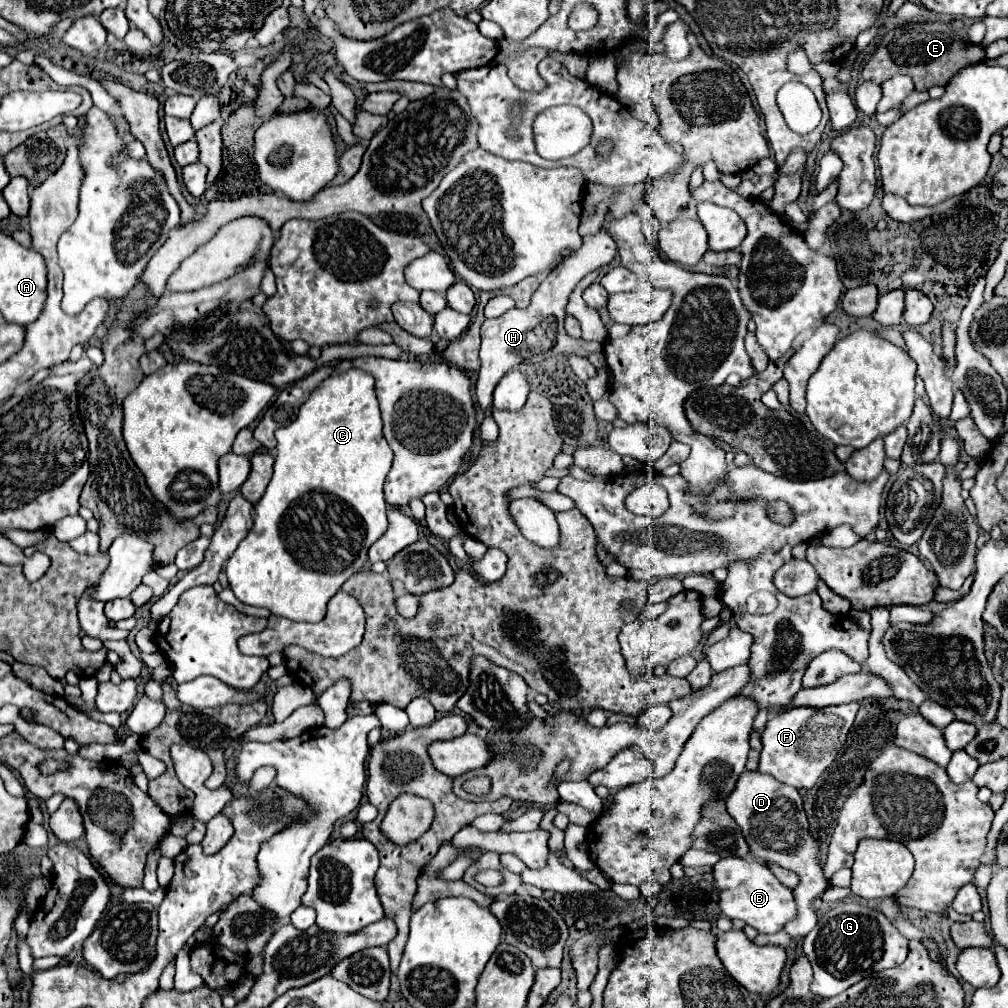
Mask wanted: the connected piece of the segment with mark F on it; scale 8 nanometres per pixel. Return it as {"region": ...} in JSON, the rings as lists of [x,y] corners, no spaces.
{"region":[[[851,702],[843,706],[827,706],[821,710],[791,708],[789,712],[773,716],[761,734],[763,750],[759,770],[793,788],[813,788],[817,778],[831,766],[837,752],[845,744],[857,710],[859,704]]]}

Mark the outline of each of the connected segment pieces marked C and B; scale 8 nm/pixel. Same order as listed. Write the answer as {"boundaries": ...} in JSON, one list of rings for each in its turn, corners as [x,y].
{"boundaries":[[[[347,370],[343,374],[337,374],[333,378],[327,378],[325,382],[321,382],[321,386],[317,386],[311,394],[309,400],[301,406],[299,416],[295,422],[291,422],[289,426],[281,428],[275,432],[277,438],[277,448],[275,448],[275,472],[273,478],[265,490],[265,494],[261,496],[261,500],[255,504],[255,522],[253,528],[249,530],[249,534],[241,540],[241,544],[237,546],[237,550],[233,552],[233,556],[227,560],[227,580],[231,590],[235,592],[235,596],[249,606],[261,606],[261,608],[269,608],[273,614],[277,616],[285,616],[289,620],[297,620],[297,622],[319,622],[325,616],[325,606],[331,600],[331,596],[335,592],[339,592],[339,588],[343,586],[345,580],[349,580],[353,574],[357,574],[359,570],[363,570],[363,566],[367,564],[367,552],[369,548],[375,544],[375,540],[385,534],[387,528],[387,504],[383,498],[383,482],[385,476],[391,468],[391,460],[393,460],[393,452],[389,448],[389,444],[385,442],[383,434],[381,434],[381,416],[379,416],[379,404],[375,398],[375,390],[373,390],[373,378],[361,370]]],[[[721,858],[713,866],[713,878],[715,888],[719,890],[719,908],[727,918],[739,918],[763,934],[773,934],[781,930],[783,924],[793,918],[793,892],[781,886],[781,882],[771,874],[765,862],[745,858]]]]}

